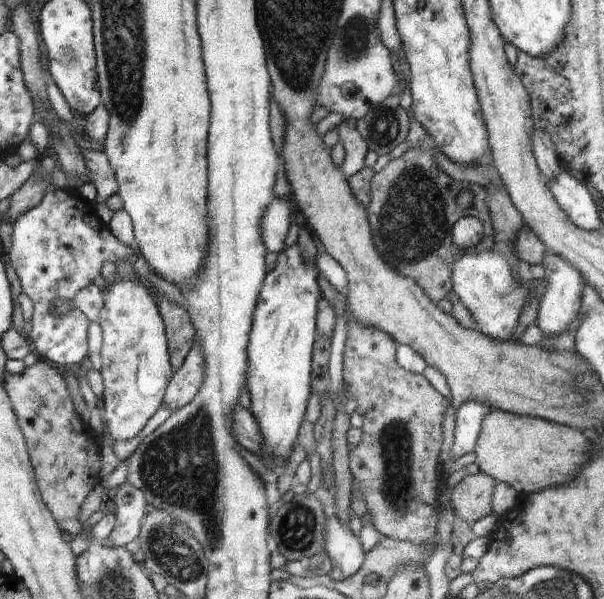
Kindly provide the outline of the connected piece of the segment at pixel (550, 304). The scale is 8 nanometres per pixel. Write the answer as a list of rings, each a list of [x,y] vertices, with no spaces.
[[[550,252],[544,257],[541,266],[545,269],[546,288],[539,301],[539,312],[535,325],[547,337],[557,337],[565,333],[577,319],[581,308],[582,288],[585,283],[582,276],[573,267]]]

